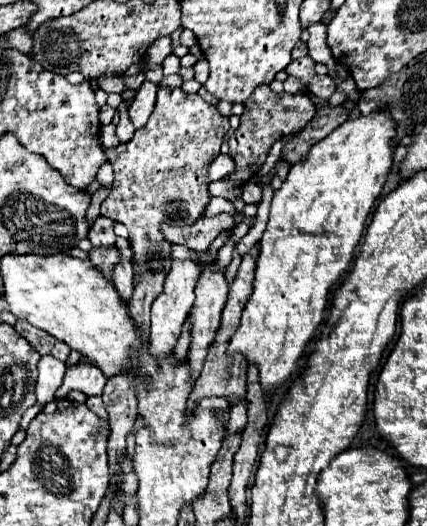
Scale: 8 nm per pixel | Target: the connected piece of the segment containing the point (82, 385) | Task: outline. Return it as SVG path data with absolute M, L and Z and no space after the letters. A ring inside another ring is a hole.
M77 363L75 367L67 369L65 381L59 389L59 397L65 397L73 389L81 391L85 397L101 395L103 387L105 387L105 375L101 375L97 367L93 367L91 363Z

